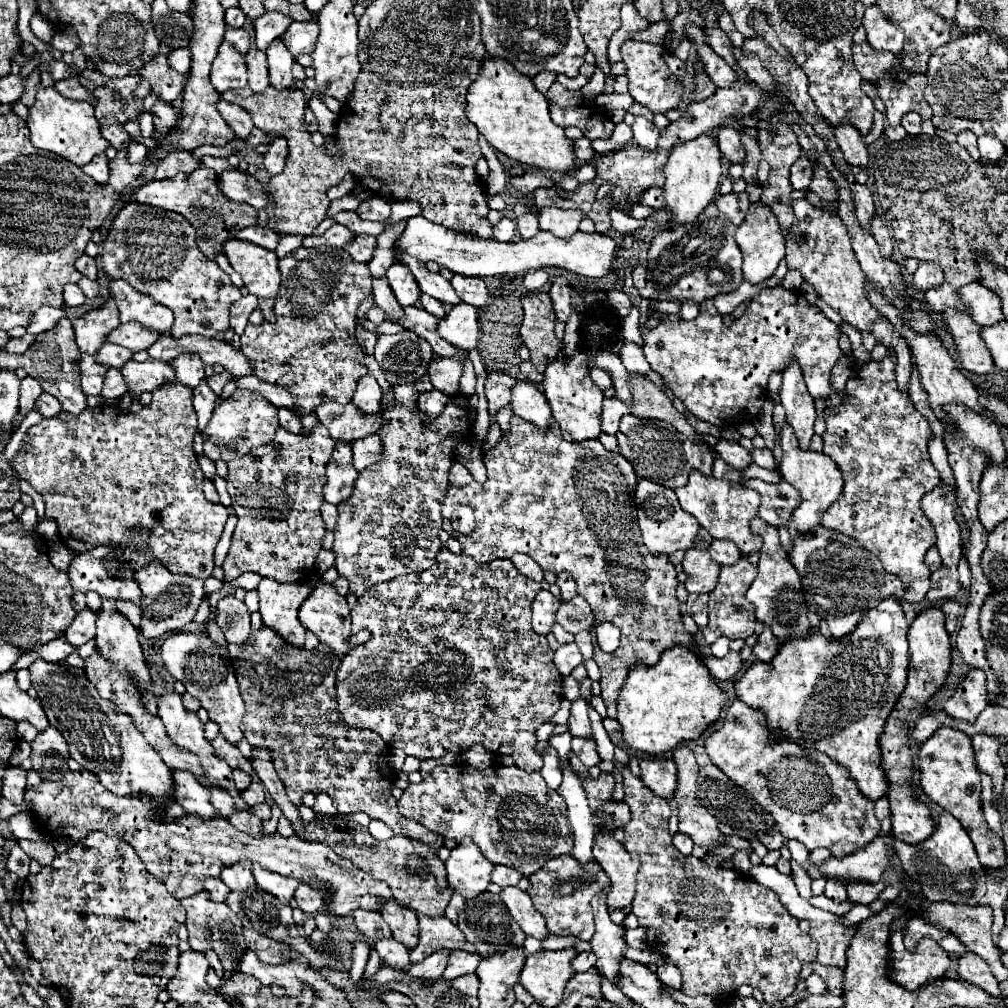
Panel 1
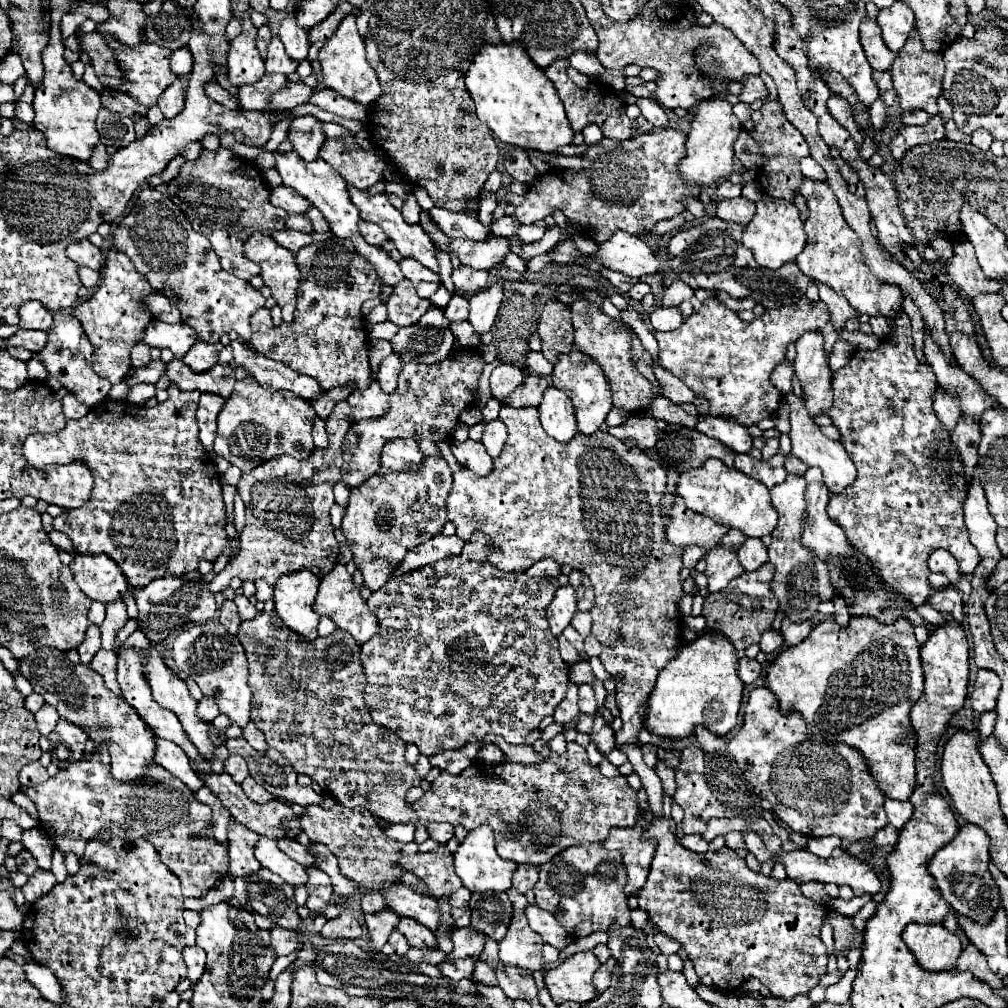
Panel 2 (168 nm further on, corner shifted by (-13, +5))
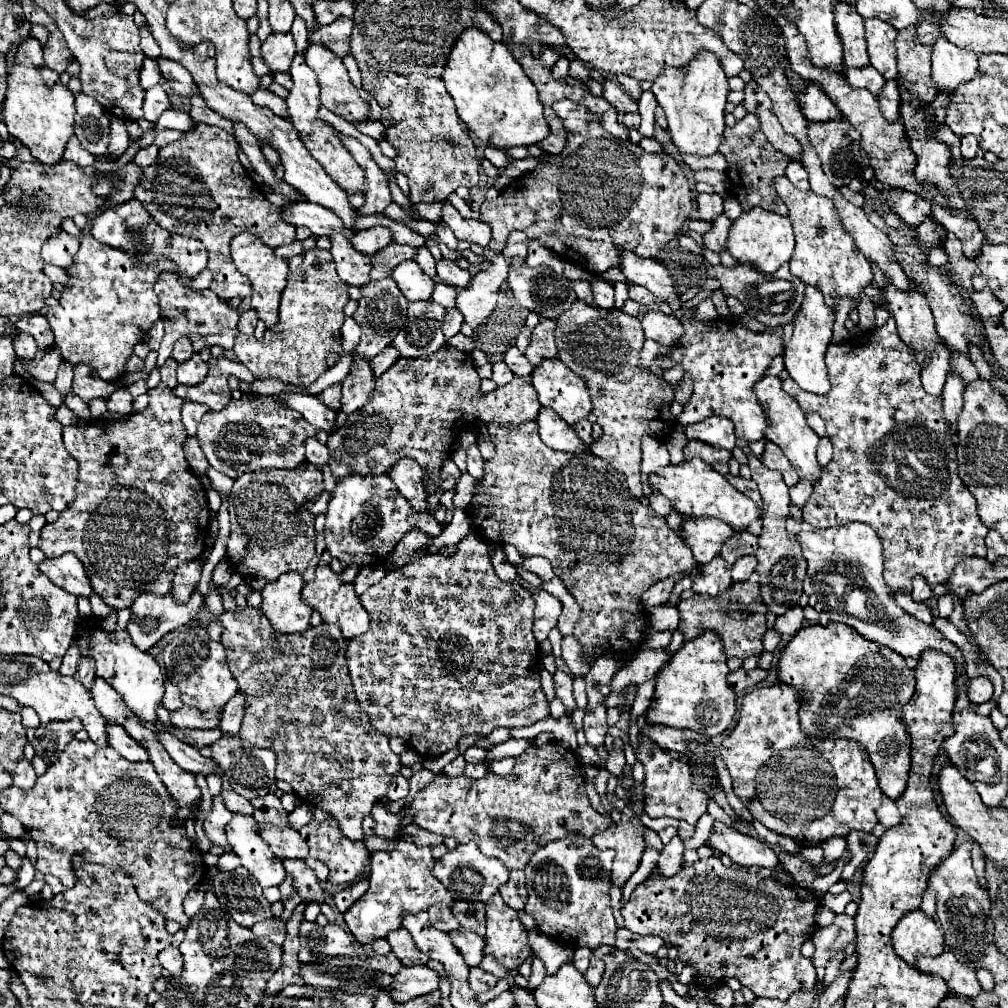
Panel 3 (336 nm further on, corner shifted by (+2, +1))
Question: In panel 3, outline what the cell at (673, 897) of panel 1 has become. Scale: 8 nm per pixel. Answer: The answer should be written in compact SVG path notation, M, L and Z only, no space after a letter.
M710 856L706 860L698 860L696 864L688 864L688 866L682 866L678 874L674 874L672 878L648 878L644 880L630 896L630 900L624 904L622 908L622 918L624 918L624 928L628 928L630 932L634 934L640 934L640 936L660 936L664 940L670 940L670 944L678 950L678 956L684 964L688 966L694 966L698 976L696 976L696 982L700 986L704 986L706 990L710 990L710 984L716 984L724 978L736 978L740 980L742 986L750 988L756 996L764 996L764 998L778 998L778 1000L788 1000L794 992L798 990L812 990L816 986L816 968L814 964L810 962L810 958L804 958L800 954L800 946L812 936L812 930L816 926L816 910L818 910L818 904L820 900L808 890L808 888L802 888L798 884L780 884L778 880L774 878L760 878L758 874L752 874L748 870L742 870L742 868L726 868L720 858L716 856Z

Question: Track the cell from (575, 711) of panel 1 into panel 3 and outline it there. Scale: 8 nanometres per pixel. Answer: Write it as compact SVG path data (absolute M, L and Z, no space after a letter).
M556 670L554 688L556 688L556 696L564 702L566 712L576 710L576 702L574 702L574 696L572 696L572 676L566 674L564 670Z

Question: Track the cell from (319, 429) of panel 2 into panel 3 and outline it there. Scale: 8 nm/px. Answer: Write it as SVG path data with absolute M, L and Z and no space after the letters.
M308 438L306 442L306 460L318 468L328 464L328 448L320 444L316 438Z

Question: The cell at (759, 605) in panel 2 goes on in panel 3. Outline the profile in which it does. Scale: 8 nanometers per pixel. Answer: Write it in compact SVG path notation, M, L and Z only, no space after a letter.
M756 572L750 576L750 580L746 580L742 584L740 582L732 584L732 588L728 588L724 594L720 594L716 598L712 598L712 596L704 598L704 594L696 594L688 600L680 600L678 612L680 612L678 630L684 634L686 642L704 634L706 630L714 630L722 638L724 650L730 658L736 656L736 658L746 660L748 656L760 656L764 652L762 636L768 630L766 628L768 608L762 602L760 578Z

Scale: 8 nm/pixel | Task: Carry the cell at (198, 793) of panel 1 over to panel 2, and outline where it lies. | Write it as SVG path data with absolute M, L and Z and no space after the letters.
M157 738L157 752L155 752L155 762L159 766L163 766L165 770L169 770L175 778L179 778L181 782L185 782L189 786L189 790L199 790L203 786L203 780L199 778L199 774L193 770L189 756L171 740L161 740Z

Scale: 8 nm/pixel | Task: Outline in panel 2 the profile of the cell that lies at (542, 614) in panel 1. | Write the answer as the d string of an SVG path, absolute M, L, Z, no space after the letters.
M571 586L565 588L557 588L555 596L551 600L551 604L547 606L547 620L549 620L549 628L555 636L559 636L567 624L571 622L573 614L577 610L577 602L575 602L575 590Z

